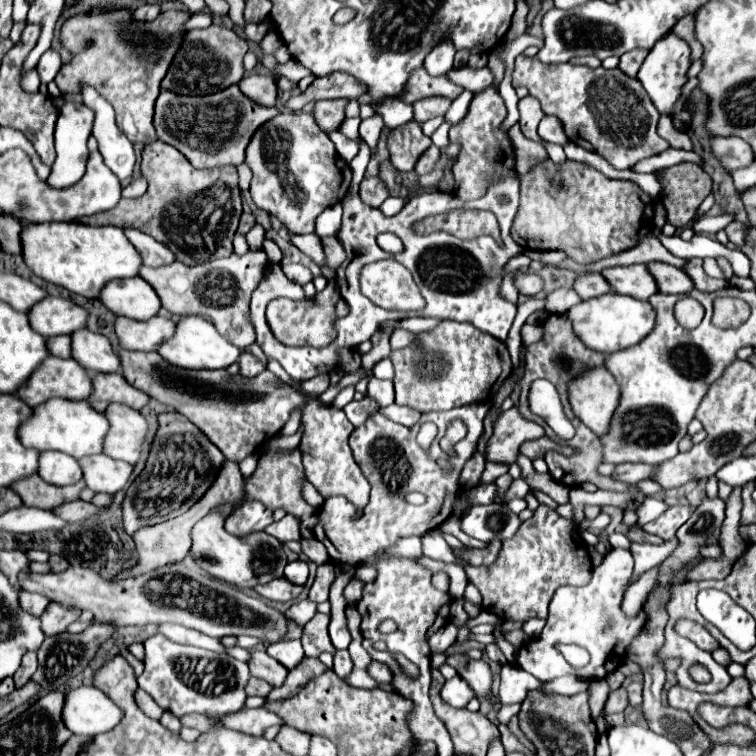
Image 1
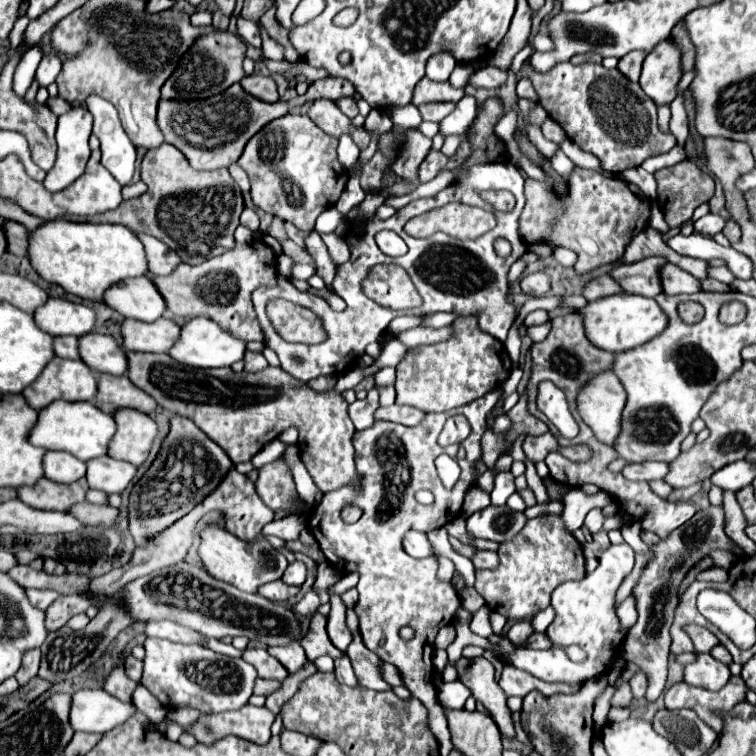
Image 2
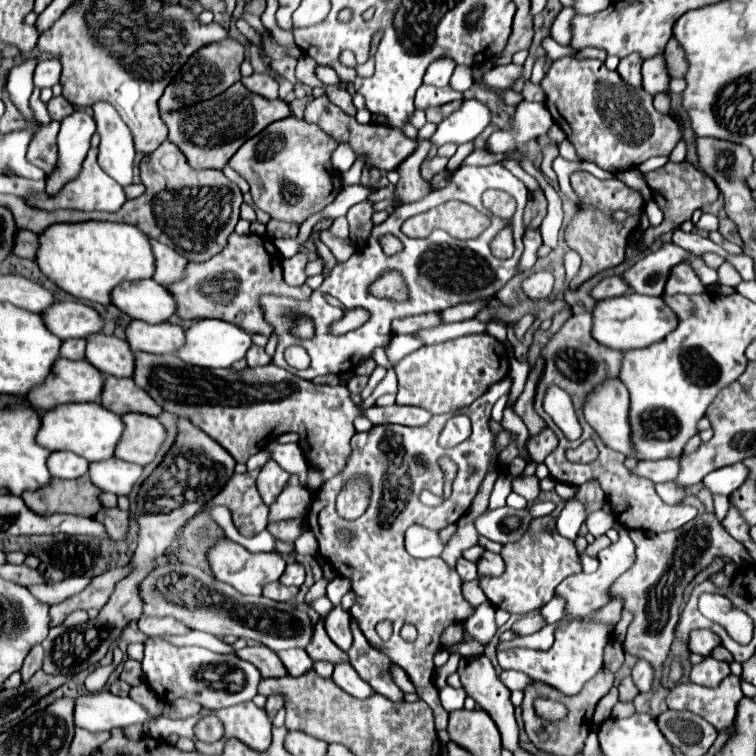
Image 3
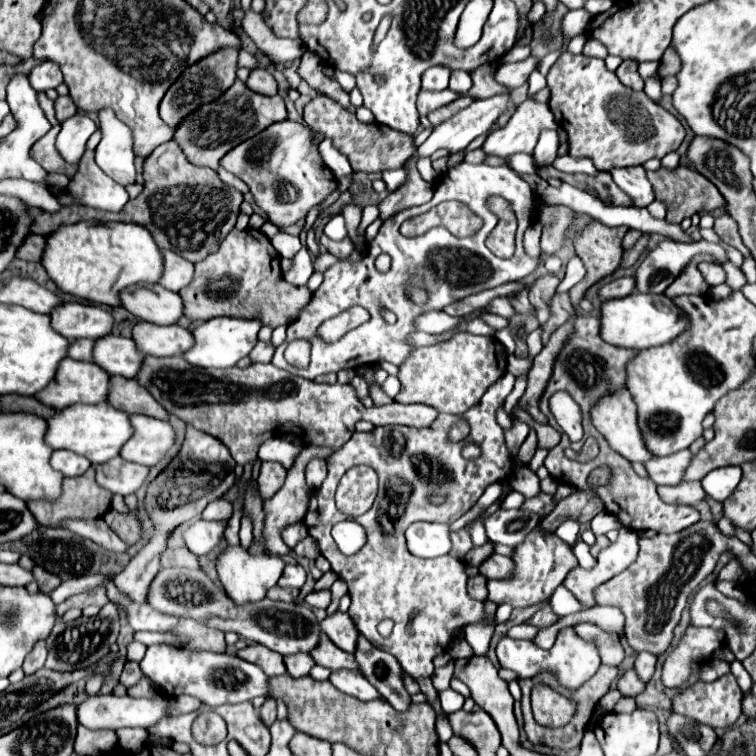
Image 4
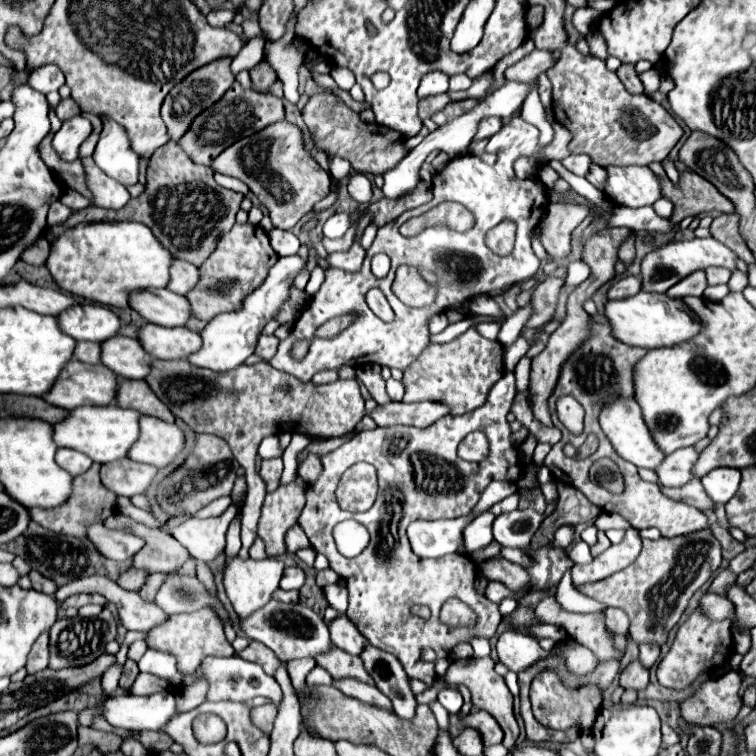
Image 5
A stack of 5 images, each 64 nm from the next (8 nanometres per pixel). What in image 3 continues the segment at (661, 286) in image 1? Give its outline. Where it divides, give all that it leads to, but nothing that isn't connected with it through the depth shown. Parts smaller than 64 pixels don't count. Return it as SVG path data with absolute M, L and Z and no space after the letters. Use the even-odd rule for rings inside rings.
M682 262L672 270L664 294L668 294L668 296L672 296L672 294L702 294L706 290L708 288L702 286L694 268L688 262Z

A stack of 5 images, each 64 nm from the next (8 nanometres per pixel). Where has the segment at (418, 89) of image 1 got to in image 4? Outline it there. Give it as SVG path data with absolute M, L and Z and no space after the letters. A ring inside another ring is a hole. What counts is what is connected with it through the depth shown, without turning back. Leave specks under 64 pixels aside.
M442 90L442 92L420 92L418 96L418 112L420 116L428 116L432 110L438 110L440 106L450 104L452 100L456 100L458 94L452 90Z

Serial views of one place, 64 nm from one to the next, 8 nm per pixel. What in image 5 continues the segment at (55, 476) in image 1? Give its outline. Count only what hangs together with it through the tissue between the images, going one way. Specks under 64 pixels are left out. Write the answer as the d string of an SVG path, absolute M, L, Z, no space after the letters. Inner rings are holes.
M60 448L60 450L56 452L56 462L58 462L64 470L68 470L70 474L74 474L74 476L86 472L88 466L92 466L92 460L90 460L86 454L82 454L82 452L78 452L78 450L72 450L72 448Z

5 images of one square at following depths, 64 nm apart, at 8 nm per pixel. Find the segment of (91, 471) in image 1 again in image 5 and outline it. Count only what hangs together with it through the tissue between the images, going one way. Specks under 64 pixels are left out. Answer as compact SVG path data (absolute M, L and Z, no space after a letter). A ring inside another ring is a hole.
M128 458L104 464L100 470L100 478L104 486L112 490L116 496L126 496L126 498L132 498L136 494L146 494L156 474L158 474L158 468L152 468L150 464L140 464Z

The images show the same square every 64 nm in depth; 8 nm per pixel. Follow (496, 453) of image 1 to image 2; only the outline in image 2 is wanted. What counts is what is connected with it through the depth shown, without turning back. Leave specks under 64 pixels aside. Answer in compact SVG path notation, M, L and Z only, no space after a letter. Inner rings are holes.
M526 392L520 396L518 404L508 412L508 416L510 416L512 422L514 422L516 432L522 432L522 430L524 430L524 432L528 432L530 436L538 436L538 434L544 434L544 432L548 430L548 426L546 426L542 420L534 418L534 416L528 412Z

